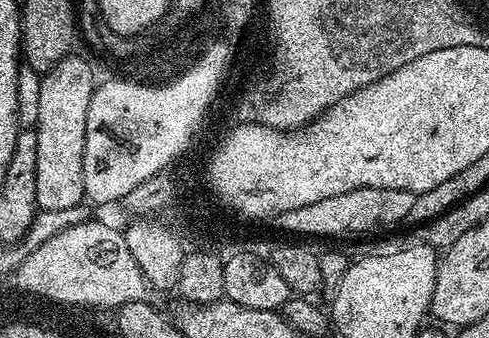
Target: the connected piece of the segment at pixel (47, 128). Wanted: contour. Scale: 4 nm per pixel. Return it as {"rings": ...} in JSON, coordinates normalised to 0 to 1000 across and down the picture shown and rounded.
{"rings":[[[155,163],[131,166],[82,228],[80,328],[70,388],[76,402],[76,598],[92,627],[143,621],[174,589],[168,467],[176,444],[184,290],[196,249],[186,228],[186,186]]]}

